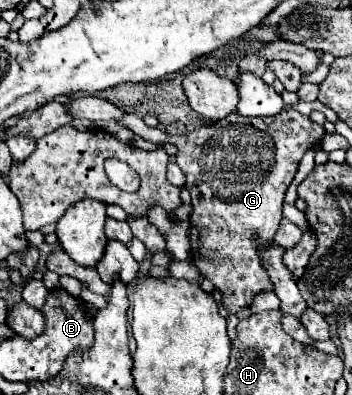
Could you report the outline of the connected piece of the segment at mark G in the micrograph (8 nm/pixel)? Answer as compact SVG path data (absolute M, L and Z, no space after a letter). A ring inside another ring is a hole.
M285 107L280 116L266 116L266 118L248 118L240 114L230 114L224 120L210 122L206 126L196 128L184 136L172 136L162 132L160 128L148 128L142 118L134 114L126 114L118 120L120 126L132 130L136 136L166 144L174 142L178 148L178 166L182 168L186 182L184 186L190 190L192 206L194 206L194 220L190 216L190 256L198 266L200 274L214 282L214 286L222 292L222 304L230 314L236 314L240 308L250 306L252 298L258 292L272 290L272 282L258 258L258 250L252 242L254 234L260 236L262 242L270 242L274 232L278 230L278 222L282 220L282 202L284 194L298 172L298 164L308 148L320 142L324 136L324 128L310 122L308 116L298 114L291 107Z

